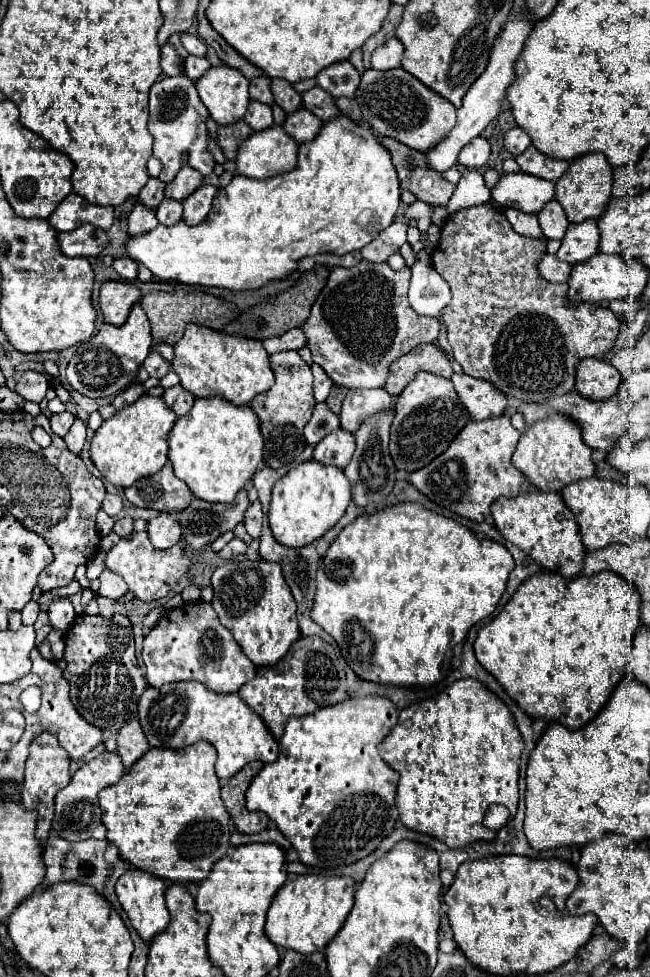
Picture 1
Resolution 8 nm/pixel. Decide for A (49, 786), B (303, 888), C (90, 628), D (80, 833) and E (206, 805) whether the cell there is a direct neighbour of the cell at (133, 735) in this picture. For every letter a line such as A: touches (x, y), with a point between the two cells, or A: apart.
A: apart
B: apart
C: touches (128, 720)
D: touches (121, 759)
E: touches (138, 758)

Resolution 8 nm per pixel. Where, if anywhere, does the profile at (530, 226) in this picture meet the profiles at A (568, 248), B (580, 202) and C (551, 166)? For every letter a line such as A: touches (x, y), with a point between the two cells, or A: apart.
A: apart
B: apart
C: apart

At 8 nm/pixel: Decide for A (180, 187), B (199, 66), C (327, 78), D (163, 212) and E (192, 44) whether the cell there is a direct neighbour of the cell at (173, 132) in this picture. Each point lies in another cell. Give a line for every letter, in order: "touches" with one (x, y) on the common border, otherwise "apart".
A: touches (181, 170)
B: touches (189, 78)
C: apart
D: apart
E: apart

